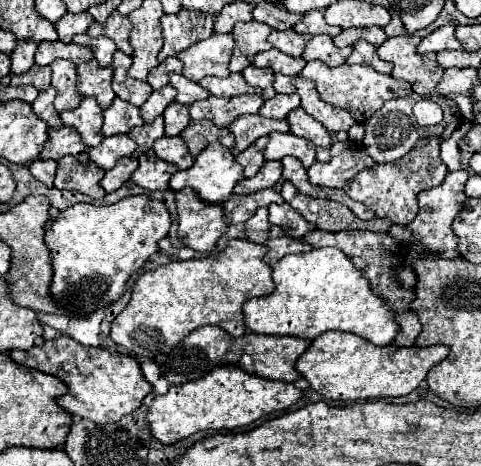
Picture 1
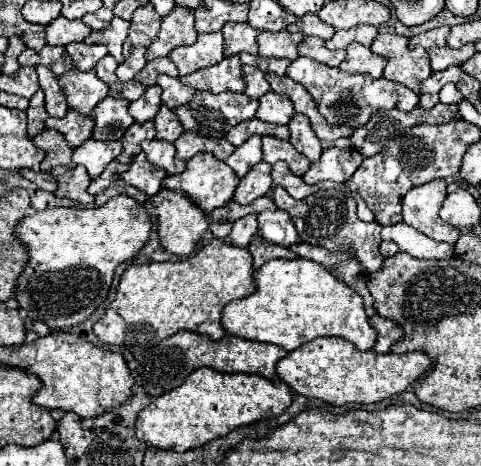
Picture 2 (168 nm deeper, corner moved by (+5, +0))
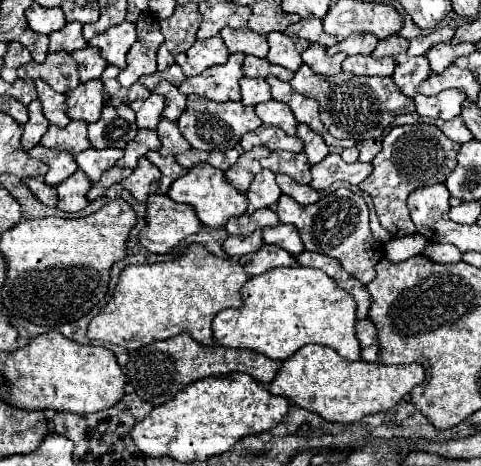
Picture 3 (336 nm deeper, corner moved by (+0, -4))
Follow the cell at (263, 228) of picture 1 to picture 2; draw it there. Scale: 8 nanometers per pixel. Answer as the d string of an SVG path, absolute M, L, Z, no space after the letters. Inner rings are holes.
M246 215L238 221L234 221L232 225L232 231L228 235L228 243L236 245L236 247L248 247L252 235L258 231L258 223L256 223L256 217L254 215Z

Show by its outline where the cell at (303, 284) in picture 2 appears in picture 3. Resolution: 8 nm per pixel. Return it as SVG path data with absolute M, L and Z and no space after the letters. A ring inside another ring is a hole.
M275 267L259 277L249 277L249 281L243 285L241 295L245 299L243 307L239 309L227 309L217 313L213 321L213 337L223 347L245 347L253 349L257 353L263 353L271 359L289 359L297 349L309 343L333 347L343 359L347 361L359 361L361 359L361 345L357 339L357 305L355 299L331 281L321 269L313 267Z

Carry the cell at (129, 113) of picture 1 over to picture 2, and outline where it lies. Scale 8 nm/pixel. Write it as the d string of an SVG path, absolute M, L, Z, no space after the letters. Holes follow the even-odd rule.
M106 97L94 107L92 119L94 119L92 139L96 141L122 139L124 131L134 123L132 115L128 113L128 103L114 97Z

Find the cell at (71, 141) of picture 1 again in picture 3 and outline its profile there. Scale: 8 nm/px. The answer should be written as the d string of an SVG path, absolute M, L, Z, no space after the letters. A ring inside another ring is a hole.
M35 145L29 151L29 155L47 163L49 171L45 175L45 183L51 187L59 185L61 181L65 181L67 177L71 177L77 171L77 163L75 163L75 157L71 153L61 153L61 151L43 147L43 145Z

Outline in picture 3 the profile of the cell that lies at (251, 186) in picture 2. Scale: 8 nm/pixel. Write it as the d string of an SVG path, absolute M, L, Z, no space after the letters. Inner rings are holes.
M263 169L261 173L257 173L251 187L247 189L247 197L249 197L247 213L253 213L257 209L271 207L273 203L277 203L277 199L281 197L281 189L275 183L275 173L271 173L269 169Z

